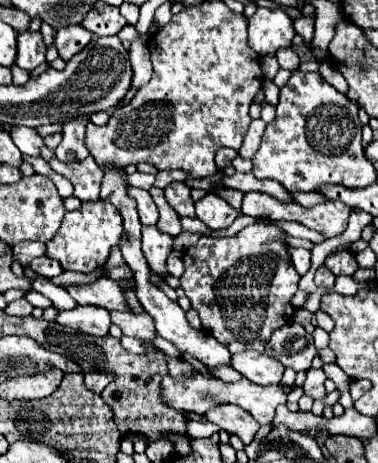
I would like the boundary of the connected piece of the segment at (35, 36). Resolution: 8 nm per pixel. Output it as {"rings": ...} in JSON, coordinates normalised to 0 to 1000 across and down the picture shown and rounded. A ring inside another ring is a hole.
{"rings":[[[74,63],[48,71],[48,123],[42,123],[48,145],[85,153],[106,136],[116,136],[116,119],[122,119],[122,97],[106,67]]]}

